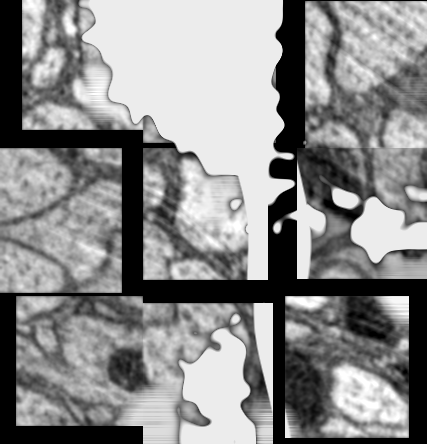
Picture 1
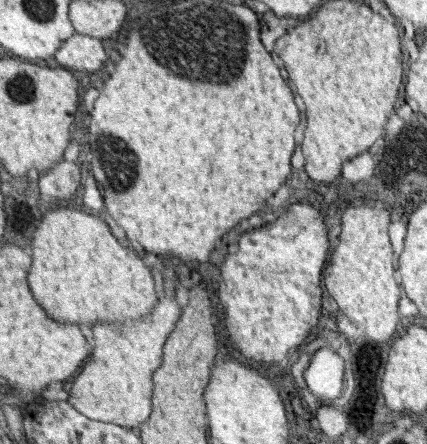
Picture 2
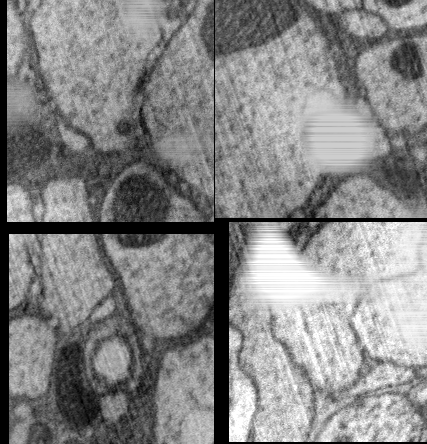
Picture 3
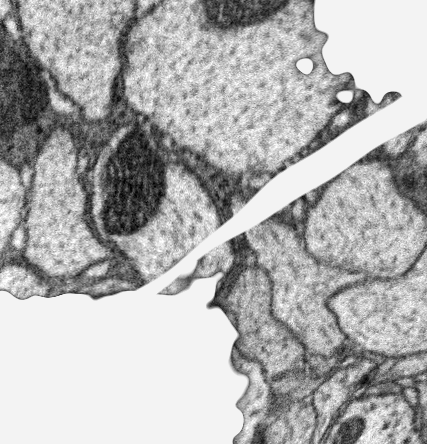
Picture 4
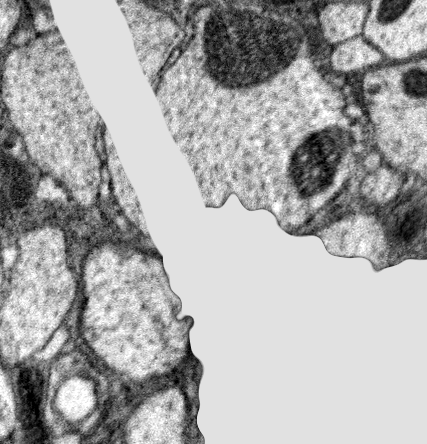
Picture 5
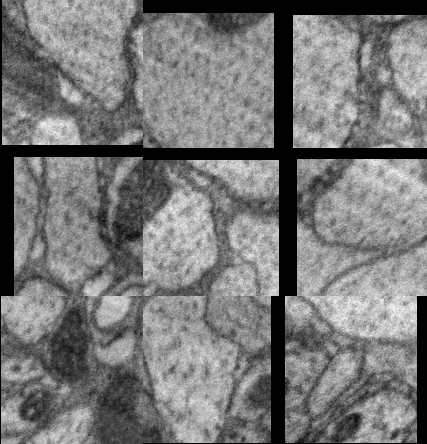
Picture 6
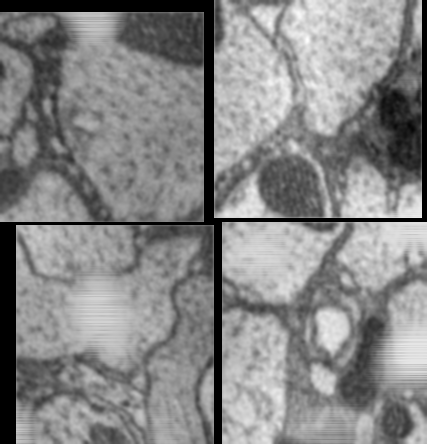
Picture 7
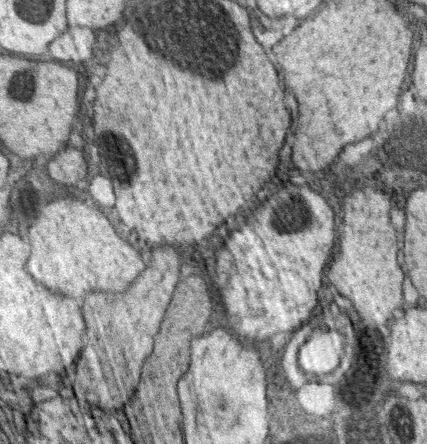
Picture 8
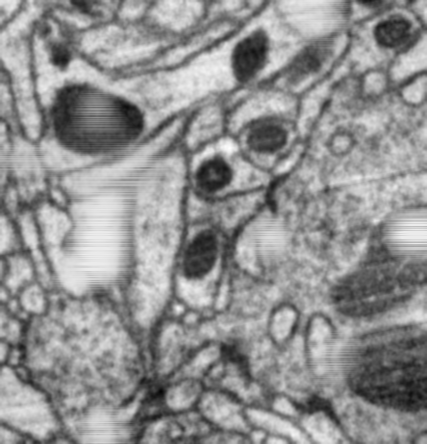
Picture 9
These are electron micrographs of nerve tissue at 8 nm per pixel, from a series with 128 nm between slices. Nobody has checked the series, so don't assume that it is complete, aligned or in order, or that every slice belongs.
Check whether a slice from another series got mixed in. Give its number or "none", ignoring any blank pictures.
9

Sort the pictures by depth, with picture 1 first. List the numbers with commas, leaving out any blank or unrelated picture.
1, 6, 4, 7, 3, 8, 2, 5

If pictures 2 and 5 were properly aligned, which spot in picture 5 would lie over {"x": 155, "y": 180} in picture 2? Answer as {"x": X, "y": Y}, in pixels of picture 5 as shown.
{"x": 273, "y": 160}

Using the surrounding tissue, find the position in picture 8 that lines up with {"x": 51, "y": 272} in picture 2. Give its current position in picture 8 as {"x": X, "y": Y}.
{"x": 52, "y": 267}

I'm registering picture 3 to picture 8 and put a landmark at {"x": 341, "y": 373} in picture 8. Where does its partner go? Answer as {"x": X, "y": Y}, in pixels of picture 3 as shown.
{"x": 92, "y": 397}

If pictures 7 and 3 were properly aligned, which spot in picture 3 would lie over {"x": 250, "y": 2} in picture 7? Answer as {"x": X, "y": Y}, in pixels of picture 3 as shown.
{"x": 184, "y": 3}

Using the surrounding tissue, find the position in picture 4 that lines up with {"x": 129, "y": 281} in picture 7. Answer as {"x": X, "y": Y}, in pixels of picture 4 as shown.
{"x": 306, "y": 281}

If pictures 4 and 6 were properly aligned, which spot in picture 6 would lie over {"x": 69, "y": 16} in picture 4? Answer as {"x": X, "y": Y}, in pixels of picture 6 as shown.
{"x": 77, "y": 23}

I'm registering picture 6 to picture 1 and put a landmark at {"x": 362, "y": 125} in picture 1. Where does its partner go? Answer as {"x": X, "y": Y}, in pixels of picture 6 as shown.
{"x": 105, "y": 119}

